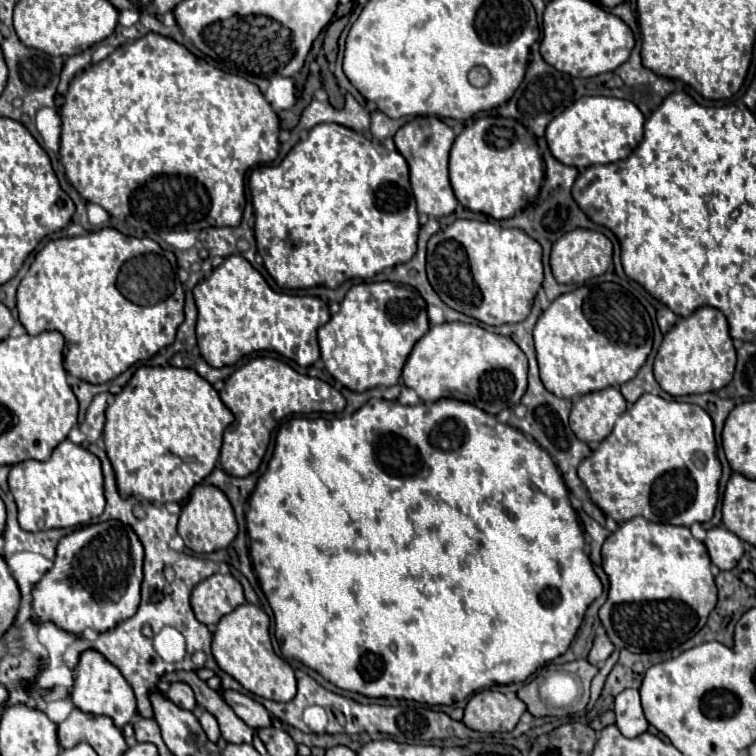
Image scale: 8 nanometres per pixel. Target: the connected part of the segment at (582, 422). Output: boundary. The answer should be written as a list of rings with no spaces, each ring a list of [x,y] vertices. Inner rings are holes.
[[[608,387],[596,393],[588,393],[574,401],[570,413],[570,427],[576,437],[584,443],[600,443],[612,427],[616,419],[626,411],[626,399],[622,397],[618,387]]]

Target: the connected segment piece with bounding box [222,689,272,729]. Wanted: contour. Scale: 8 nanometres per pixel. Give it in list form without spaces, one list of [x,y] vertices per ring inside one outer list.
[[[224,689],[222,691],[222,699],[234,709],[234,713],[246,721],[246,725],[250,725],[252,729],[260,729],[260,727],[268,727],[272,721],[270,721],[270,713],[254,699],[238,693],[238,691],[232,691],[232,689]]]

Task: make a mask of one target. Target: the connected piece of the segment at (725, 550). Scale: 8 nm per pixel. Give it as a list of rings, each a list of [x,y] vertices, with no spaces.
[[[726,527],[710,529],[704,543],[708,547],[712,563],[722,571],[734,569],[738,565],[740,557],[744,555],[742,541],[732,531],[728,531]]]

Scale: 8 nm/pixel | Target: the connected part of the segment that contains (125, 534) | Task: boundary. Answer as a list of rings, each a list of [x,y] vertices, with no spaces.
[[[120,521],[96,523],[72,531],[60,539],[54,567],[32,591],[36,621],[56,621],[68,633],[82,633],[84,629],[108,631],[138,609],[142,561],[144,549],[140,539]]]

